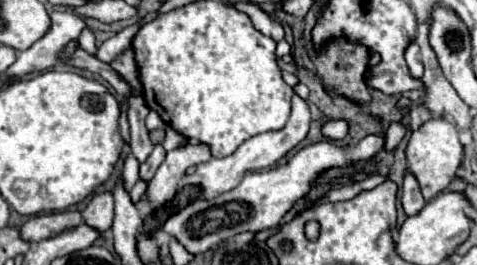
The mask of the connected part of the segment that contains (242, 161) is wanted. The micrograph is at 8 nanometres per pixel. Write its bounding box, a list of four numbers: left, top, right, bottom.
[184,96,309,200]

